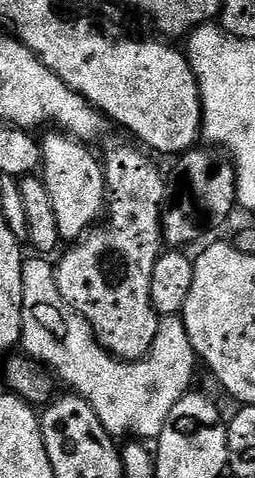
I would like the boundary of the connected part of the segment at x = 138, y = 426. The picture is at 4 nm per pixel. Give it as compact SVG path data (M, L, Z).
M31 257L23 264L23 276L21 277L21 285L23 286L23 337L21 340L21 347L30 358L34 359L36 363L42 363L44 367L50 369L57 376L60 384L68 383L70 390L74 394L82 397L88 405L93 409L93 413L97 413L97 417L101 417L101 425L113 437L120 437L119 435L127 435L123 437L134 437L139 441L155 441L158 440L161 429L165 429L165 421L169 421L169 413L173 409L173 405L177 405L177 401L181 401L181 397L192 390L195 379L195 363L197 367L197 356L193 345L189 341L189 333L185 329L182 318L178 315L169 315L160 318L159 332L153 341L151 351L143 359L138 359L135 363L125 363L122 359L116 359L111 355L102 345L95 340L95 334L91 332L91 327L83 320L76 311L71 308L65 301L65 297L61 297L61 289L57 289L57 277L55 276L55 267L52 266L46 258Z

